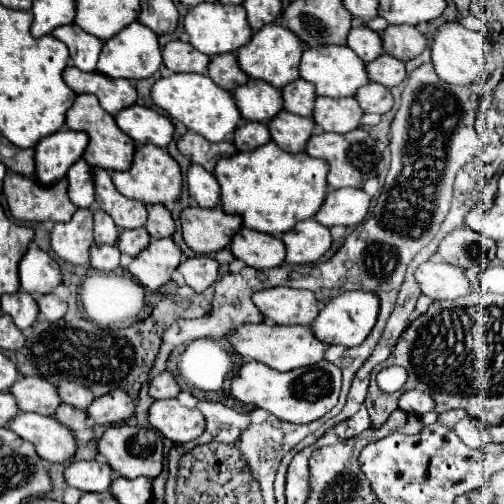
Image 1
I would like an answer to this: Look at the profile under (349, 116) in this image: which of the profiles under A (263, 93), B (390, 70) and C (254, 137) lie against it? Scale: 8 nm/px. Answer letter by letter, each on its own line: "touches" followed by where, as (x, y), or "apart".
A: apart
B: apart
C: apart

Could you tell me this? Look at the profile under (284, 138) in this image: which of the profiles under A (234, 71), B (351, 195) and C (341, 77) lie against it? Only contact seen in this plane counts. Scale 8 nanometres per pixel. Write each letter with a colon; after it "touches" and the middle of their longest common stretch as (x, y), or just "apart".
A: apart
B: apart
C: apart

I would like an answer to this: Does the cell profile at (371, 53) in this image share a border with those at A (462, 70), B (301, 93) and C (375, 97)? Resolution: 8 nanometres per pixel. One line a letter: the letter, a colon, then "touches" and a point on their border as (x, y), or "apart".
A: apart
B: apart
C: apart

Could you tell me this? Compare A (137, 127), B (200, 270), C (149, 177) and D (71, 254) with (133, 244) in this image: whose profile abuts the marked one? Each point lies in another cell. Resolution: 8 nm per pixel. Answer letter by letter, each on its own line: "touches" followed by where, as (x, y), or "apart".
A: apart
B: apart
C: apart
D: apart

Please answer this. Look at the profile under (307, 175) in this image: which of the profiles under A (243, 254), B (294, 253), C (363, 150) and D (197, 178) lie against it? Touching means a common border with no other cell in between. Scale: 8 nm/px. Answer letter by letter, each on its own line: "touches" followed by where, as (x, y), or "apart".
A: touches (258, 230)
B: touches (297, 222)
C: touches (323, 160)
D: touches (219, 187)

